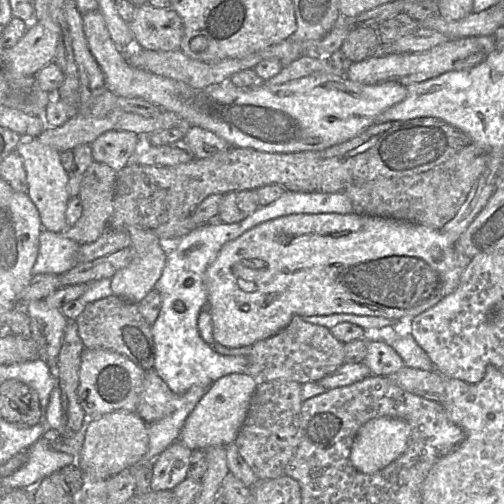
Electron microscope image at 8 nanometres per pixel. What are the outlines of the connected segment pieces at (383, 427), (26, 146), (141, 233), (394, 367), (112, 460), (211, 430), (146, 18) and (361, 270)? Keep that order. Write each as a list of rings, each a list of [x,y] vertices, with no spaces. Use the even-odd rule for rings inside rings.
[[[371,419],[359,429],[354,438],[350,461],[359,472],[373,474],[403,454],[409,434],[410,427],[402,419]]]
[[[22,137],[14,151],[23,160],[28,185],[26,194],[37,208],[42,229],[63,233],[67,228],[65,211],[70,196],[68,194],[68,172],[61,164],[60,152],[40,143],[36,138],[22,139]]]
[[[126,228],[136,257],[111,277],[115,296],[129,302],[140,302],[155,288],[166,265],[167,253],[153,230]]]
[[[369,340],[367,354],[362,361],[370,369],[371,374],[388,376],[404,366],[400,355],[383,340]]]
[[[121,409],[90,419],[78,459],[84,483],[116,475],[139,462],[146,454],[149,445],[147,423],[138,413]]]
[[[242,373],[229,374],[214,381],[185,420],[177,441],[192,451],[209,446],[226,447],[234,442],[244,424],[256,387],[255,380]]]
[[[148,3],[136,6],[129,27],[136,47],[153,51],[180,49],[184,26],[172,8],[156,8]]]
[[[356,213],[337,214],[291,214],[261,223],[244,232],[238,238],[225,243],[206,270],[207,303],[212,317],[213,339],[216,343],[238,348],[252,346],[257,341],[269,338],[282,330],[294,316],[330,315],[335,313],[383,317],[398,321],[404,316],[417,316],[436,305],[458,286],[460,277],[471,259],[461,254],[456,242],[440,230],[387,217]]]

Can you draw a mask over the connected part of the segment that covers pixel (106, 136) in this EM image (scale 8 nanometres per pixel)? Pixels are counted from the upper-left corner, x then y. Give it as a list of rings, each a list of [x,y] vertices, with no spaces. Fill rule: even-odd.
[[[106,131],[90,144],[93,160],[119,172],[135,158],[141,149],[141,141],[141,136],[134,132]]]

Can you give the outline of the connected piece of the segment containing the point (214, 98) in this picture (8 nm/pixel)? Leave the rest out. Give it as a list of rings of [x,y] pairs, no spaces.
[[[99,10],[83,14],[82,19],[89,50],[104,75],[106,89],[118,97],[142,98],[163,110],[174,112],[184,120],[186,126],[209,130],[226,140],[230,147],[251,148],[270,153],[323,150],[355,137],[376,123],[378,116],[384,110],[401,102],[407,96],[407,88],[396,82],[366,85],[353,82],[344,74],[324,73],[315,73],[274,86],[268,86],[261,81],[251,87],[238,87],[227,80],[203,88],[194,88],[130,65],[123,51],[111,39]]]

